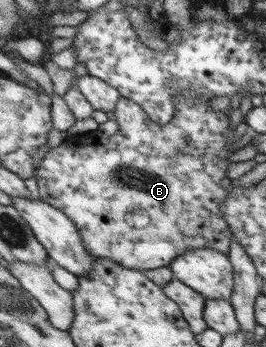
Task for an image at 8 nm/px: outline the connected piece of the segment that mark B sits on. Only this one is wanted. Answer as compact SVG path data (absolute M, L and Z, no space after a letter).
M195 91L178 92L177 100L175 100L175 107L177 107L178 111L175 112L173 119L169 121L169 125L153 125L153 122L149 121L149 117L143 119L143 115L145 115L143 111L141 111L141 117L135 117L135 125L131 125L132 101L123 101L123 97L121 97L121 107L117 103L114 109L116 121L119 124L118 132L110 137L106 136L101 130L99 130L99 137L89 133L85 137L85 148L83 147L83 135L75 134L75 137L67 139L65 143L50 149L41 160L40 167L35 176L39 190L37 198L60 209L64 215L67 215L68 219L73 221L73 224L77 226L79 233L81 233L83 246L94 256L111 259L111 261L115 261L115 263L119 263L123 267L144 271L159 267L168 267L175 257L187 253L189 249L209 247L225 254L229 253L232 233L223 217L224 214L221 212L221 205L225 203L225 199L227 199L230 191L230 180L227 178L227 171L229 171L229 165L232 163L229 161L229 157L234 154L233 133L235 133L235 130L231 129L231 119L223 110L215 111L215 109L211 108L211 99L207 98L207 96L201 94L197 96Z

